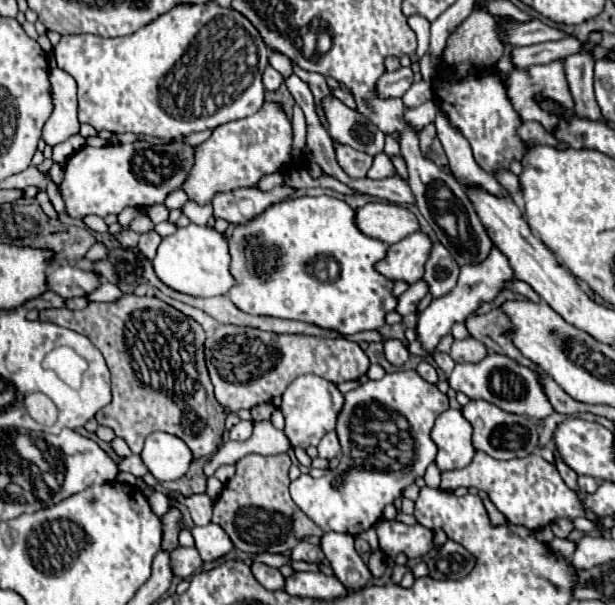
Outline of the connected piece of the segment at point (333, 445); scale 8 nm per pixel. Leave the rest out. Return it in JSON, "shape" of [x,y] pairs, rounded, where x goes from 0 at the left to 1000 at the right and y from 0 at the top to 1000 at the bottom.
{"shape":[[[532,714],[532,721],[525,721],[525,727],[515,737],[519,744],[519,757],[532,757],[541,760],[551,750],[551,727],[545,714]]]}

